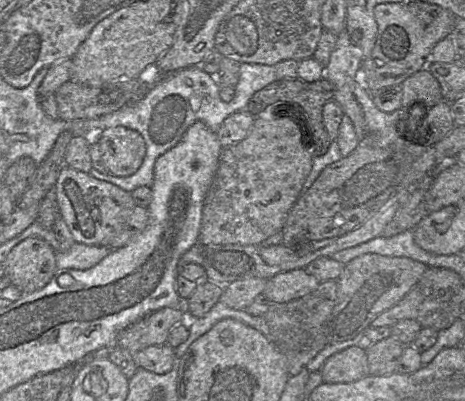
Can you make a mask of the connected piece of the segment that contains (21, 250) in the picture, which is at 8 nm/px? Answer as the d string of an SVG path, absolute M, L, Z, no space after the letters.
M29 237L17 244L7 255L3 265L7 268L11 285L28 294L43 288L57 272L56 251L43 239Z

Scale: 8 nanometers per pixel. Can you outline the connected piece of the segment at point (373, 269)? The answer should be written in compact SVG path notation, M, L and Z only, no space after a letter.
M376 253L363 254L345 264L336 280L336 303L324 324L326 343L351 340L364 332L377 316L397 304L410 291L427 268L426 264L410 258Z

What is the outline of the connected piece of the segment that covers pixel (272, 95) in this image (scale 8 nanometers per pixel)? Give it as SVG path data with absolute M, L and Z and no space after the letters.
M323 77L314 82L306 82L297 78L282 78L265 86L261 90L255 92L251 97L246 110L253 116L269 112L272 104L276 102L289 102L298 105L303 109L307 124L310 129L310 137L312 142L312 153L314 157L323 156L332 143L331 138L325 128L322 116L323 106L330 100L334 99L335 86Z

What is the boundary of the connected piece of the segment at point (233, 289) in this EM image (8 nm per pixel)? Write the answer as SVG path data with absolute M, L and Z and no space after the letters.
M248 278L224 286L220 301L235 310L245 310L255 297L262 293L268 279Z

